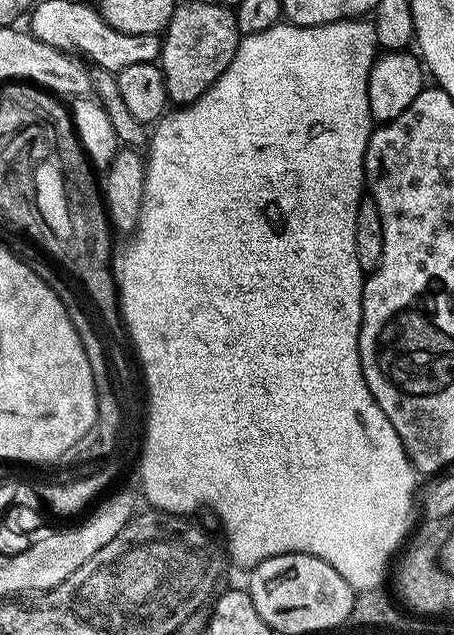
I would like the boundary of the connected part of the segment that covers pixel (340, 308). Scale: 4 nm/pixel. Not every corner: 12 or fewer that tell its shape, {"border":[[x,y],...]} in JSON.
{"border":[[371,20],[154,123],[117,302],[146,505],[384,585]]}

